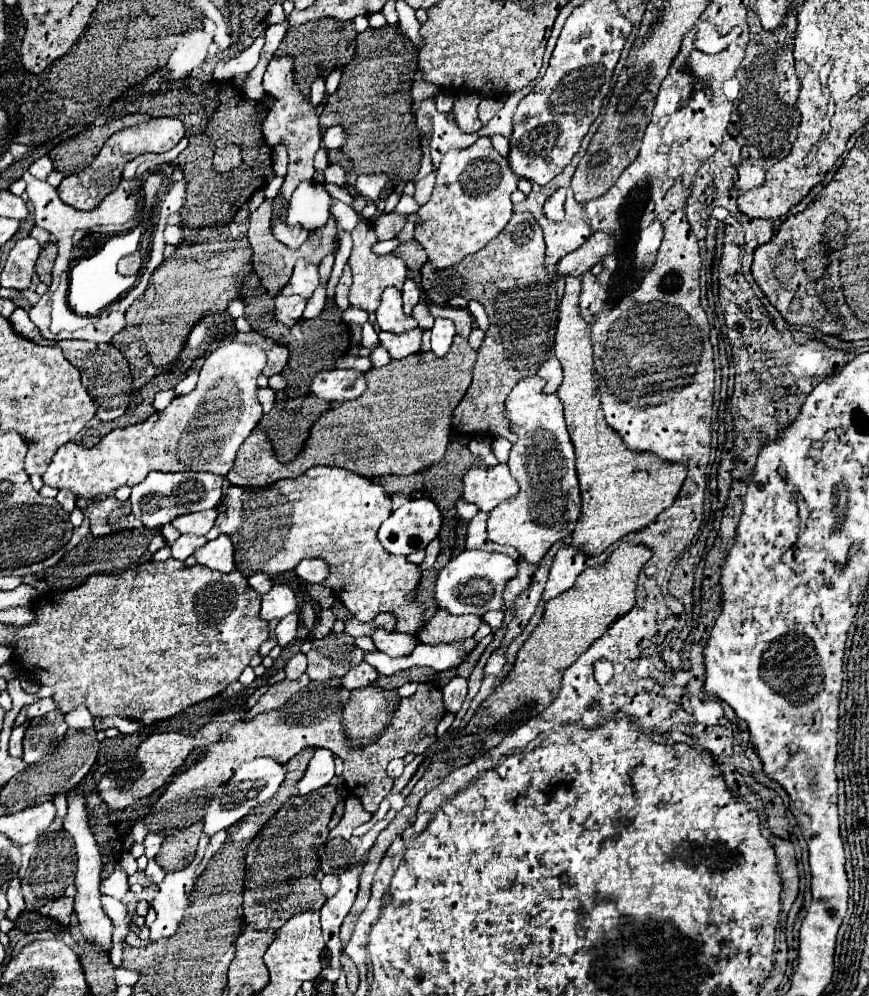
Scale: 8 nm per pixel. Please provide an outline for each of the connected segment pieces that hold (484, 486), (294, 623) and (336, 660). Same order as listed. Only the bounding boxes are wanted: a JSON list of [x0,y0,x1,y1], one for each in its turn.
[[461,468,517,512],[275,612,299,646],[307,634,363,682]]

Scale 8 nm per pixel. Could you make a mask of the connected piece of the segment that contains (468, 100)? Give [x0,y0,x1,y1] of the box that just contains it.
[455,94,481,132]

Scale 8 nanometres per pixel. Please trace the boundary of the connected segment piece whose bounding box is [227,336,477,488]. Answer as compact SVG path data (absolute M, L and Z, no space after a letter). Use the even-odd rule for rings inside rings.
M455 336L451 350L441 358L433 356L431 352L417 352L401 360L393 358L383 368L371 368L365 372L365 394L319 416L319 420L311 426L309 438L297 458L293 458L289 464L279 464L277 460L273 464L267 454L265 438L251 432L237 450L235 466L227 478L237 486L259 488L281 478L297 478L301 472L313 466L337 466L367 478L413 474L427 464L441 460L449 442L451 414L471 384L475 358L477 350L467 344L467 338Z

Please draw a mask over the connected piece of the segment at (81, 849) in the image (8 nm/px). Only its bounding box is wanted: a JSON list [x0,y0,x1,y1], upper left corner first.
[63,790,113,954]

